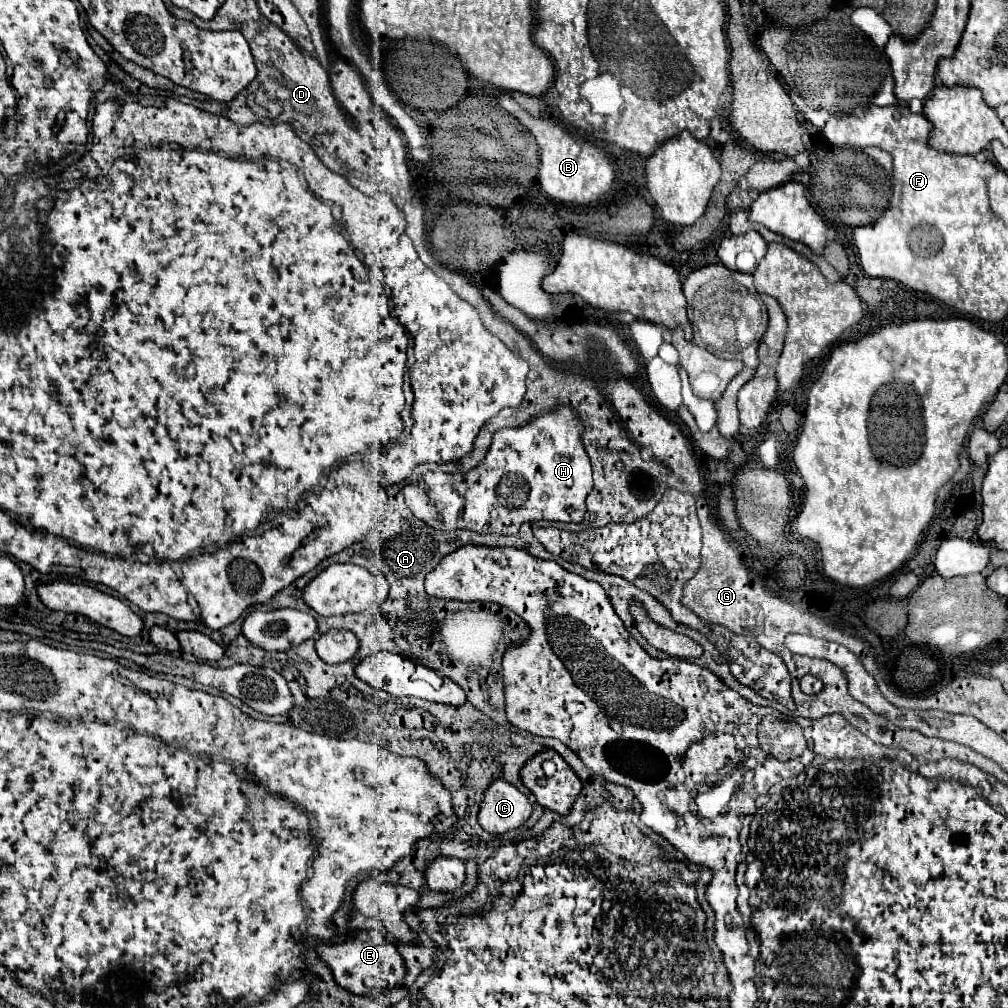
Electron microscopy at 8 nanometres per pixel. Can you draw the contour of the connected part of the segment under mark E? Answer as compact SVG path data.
M358 931L352 941L344 941L344 943L334 943L334 945L320 943L316 945L316 953L332 969L334 981L346 991L356 995L366 995L370 991L366 987L366 977L380 979L388 987L394 987L406 975L406 967L404 967L402 955L396 949L396 943L388 941L378 931Z

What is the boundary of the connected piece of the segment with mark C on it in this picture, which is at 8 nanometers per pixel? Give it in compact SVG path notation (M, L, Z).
M492 781L484 793L478 811L478 823L488 833L506 833L520 827L532 813L532 805L524 793L510 783Z

